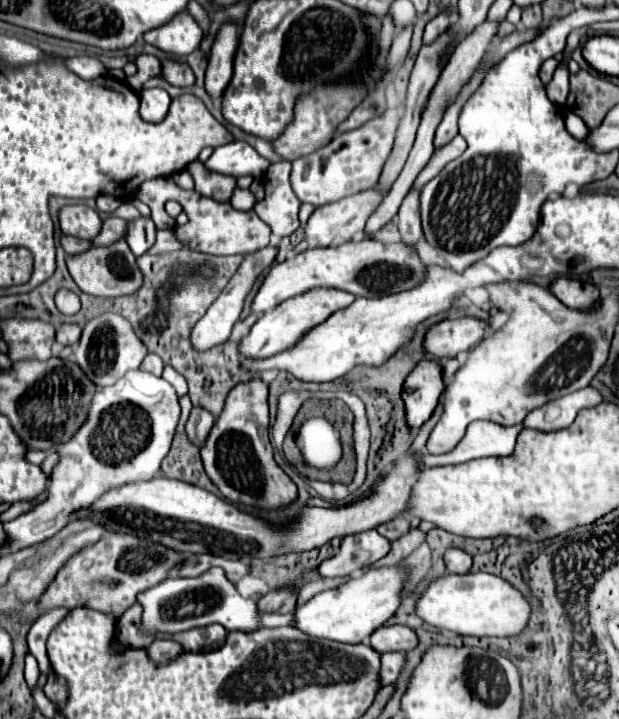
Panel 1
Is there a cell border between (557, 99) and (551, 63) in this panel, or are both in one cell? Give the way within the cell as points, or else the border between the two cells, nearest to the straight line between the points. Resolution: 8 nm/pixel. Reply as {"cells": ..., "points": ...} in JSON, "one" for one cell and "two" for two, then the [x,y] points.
{"cells":"two","points":[[545,86],[548,85],[550,81],[552,81],[552,77],[554,77],[554,73],[556,72],[556,70],[558,70],[559,65],[561,63]]}

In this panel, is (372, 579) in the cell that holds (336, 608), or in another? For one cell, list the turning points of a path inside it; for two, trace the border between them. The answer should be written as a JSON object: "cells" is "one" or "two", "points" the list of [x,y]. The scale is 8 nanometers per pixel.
{"cells":"one","points":[[354,595]]}

